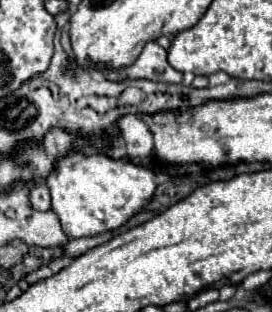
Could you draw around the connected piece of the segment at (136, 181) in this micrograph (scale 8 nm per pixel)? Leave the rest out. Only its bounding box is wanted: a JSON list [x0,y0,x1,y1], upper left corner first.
[45,149,155,239]

